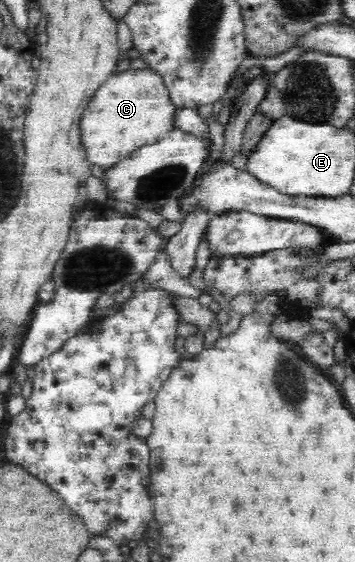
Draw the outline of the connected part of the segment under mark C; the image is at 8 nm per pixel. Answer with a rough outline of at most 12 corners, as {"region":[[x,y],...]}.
{"region":[[130,68],[90,96],[78,134],[109,171],[174,128],[160,75]]}

